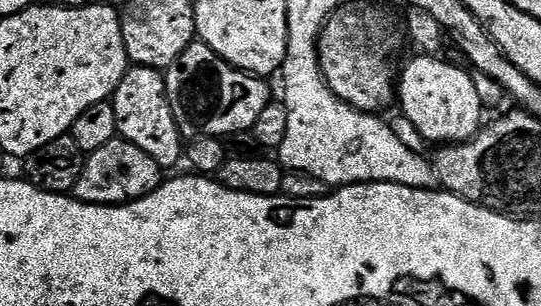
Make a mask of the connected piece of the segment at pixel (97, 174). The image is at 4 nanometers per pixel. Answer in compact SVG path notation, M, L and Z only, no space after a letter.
M118 136L111 140L111 144L103 144L103 148L86 157L83 172L79 172L79 180L72 193L79 202L90 202L96 206L123 206L155 192L162 181L161 166L142 148Z

